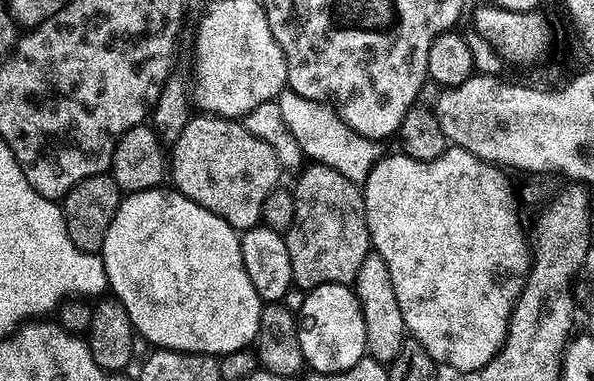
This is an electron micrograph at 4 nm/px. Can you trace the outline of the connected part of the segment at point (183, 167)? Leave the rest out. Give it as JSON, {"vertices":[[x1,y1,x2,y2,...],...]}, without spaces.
{"vertices":[[209,112,195,113,184,124,184,132,169,151,168,166,173,189,239,232,261,223,264,200,279,189,278,177,284,174,276,152,264,140,252,136,241,121]]}

